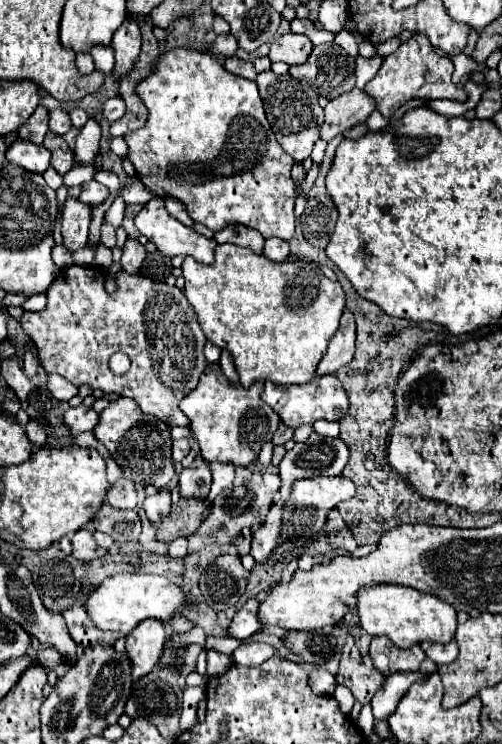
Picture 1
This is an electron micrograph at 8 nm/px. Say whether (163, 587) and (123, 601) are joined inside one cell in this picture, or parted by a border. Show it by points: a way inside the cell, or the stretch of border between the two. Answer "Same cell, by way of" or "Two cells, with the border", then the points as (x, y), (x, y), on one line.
Same cell, by way of (136, 596)

